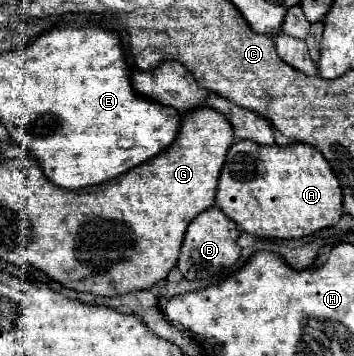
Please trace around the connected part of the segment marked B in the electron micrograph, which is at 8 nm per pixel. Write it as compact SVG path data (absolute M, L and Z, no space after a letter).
M216 206L204 210L202 214L198 214L184 236L184 244L180 250L180 258L178 258L178 268L184 274L186 280L198 280L198 278L208 278L228 266L232 266L238 258L240 258L240 246L238 246L238 228L236 224Z

